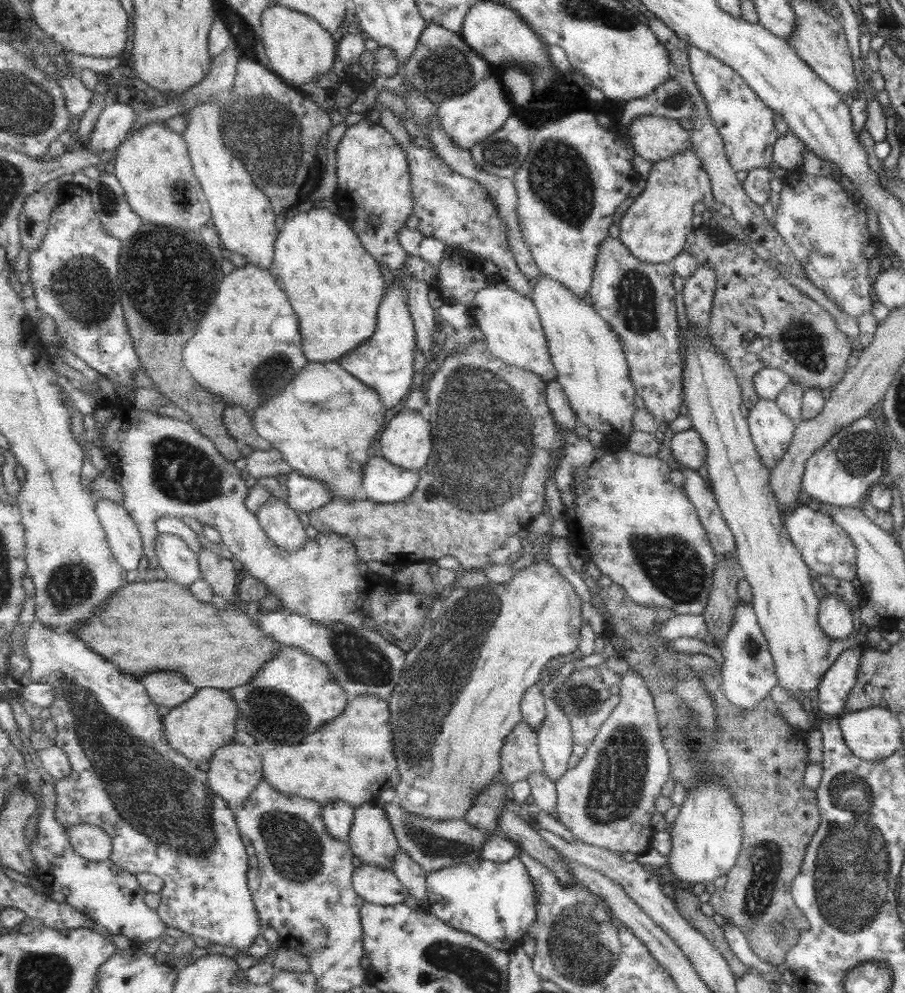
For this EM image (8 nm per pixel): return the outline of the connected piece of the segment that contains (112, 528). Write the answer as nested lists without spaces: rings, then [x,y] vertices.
[[[100,499],[97,511],[120,564],[128,571],[142,571],[146,561],[145,541],[129,509],[113,500]]]

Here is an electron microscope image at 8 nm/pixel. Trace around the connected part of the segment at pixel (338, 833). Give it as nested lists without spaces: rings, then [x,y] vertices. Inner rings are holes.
[[[340,798],[325,805],[325,821],[332,836],[350,842],[357,808]]]

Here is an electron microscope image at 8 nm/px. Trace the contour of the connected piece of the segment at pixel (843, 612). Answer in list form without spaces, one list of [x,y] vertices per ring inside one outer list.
[[[836,594],[824,595],[819,600],[818,625],[832,639],[842,641],[852,632],[853,612]]]

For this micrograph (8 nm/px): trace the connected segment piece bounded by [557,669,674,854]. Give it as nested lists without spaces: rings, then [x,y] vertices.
[[[634,669],[622,676],[621,703],[608,722],[602,726],[590,746],[586,758],[578,768],[570,769],[558,781],[560,790],[560,820],[586,842],[620,852],[643,853],[653,847],[656,833],[652,818],[656,814],[656,800],[663,795],[665,784],[673,781],[673,761],[662,734],[661,717],[654,693],[644,675]]]

